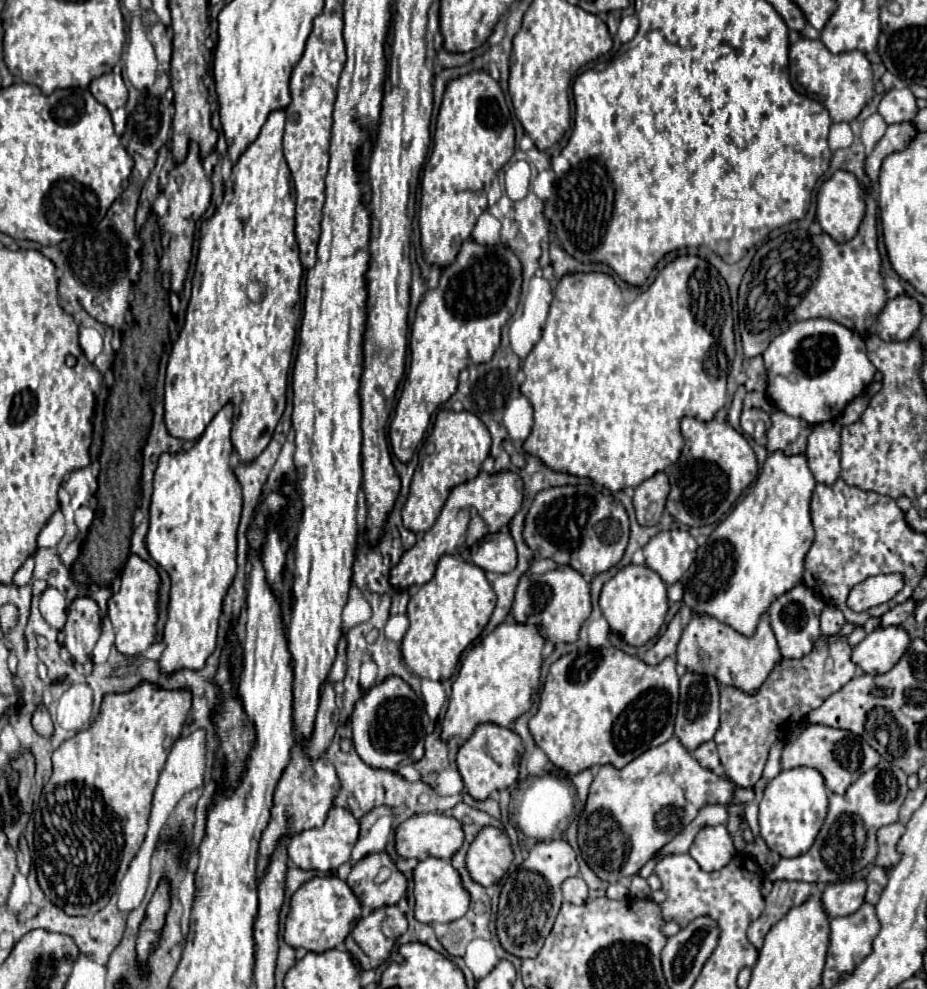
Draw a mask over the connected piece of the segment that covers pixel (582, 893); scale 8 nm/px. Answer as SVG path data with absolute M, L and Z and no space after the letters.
M576 875L562 883L562 893L564 893L566 901L570 901L574 905L582 905L588 897L588 885L584 883L584 879L580 875Z

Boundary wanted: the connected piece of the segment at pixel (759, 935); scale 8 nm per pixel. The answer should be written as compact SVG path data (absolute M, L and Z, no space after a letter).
M776 881L774 889L766 897L764 913L756 921L752 921L748 927L748 939L760 949L764 943L764 937L772 929L772 925L776 925L780 919L784 919L792 907L806 903L810 899L812 891L814 889L810 883Z

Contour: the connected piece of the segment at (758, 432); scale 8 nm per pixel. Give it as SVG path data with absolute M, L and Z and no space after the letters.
M748 409L748 411L742 411L742 417L740 417L740 423L742 423L742 429L754 437L760 445L766 443L766 435L764 431L768 431L772 427L772 421L770 417L760 411L760 409Z

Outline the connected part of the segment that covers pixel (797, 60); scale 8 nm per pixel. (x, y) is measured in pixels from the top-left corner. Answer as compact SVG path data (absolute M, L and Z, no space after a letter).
M800 39L790 45L790 81L792 87L800 93L810 95L812 99L820 101L828 111L834 123L850 123L860 115L864 105L874 95L872 83L872 69L870 61L862 51L850 51L832 55L820 39Z

